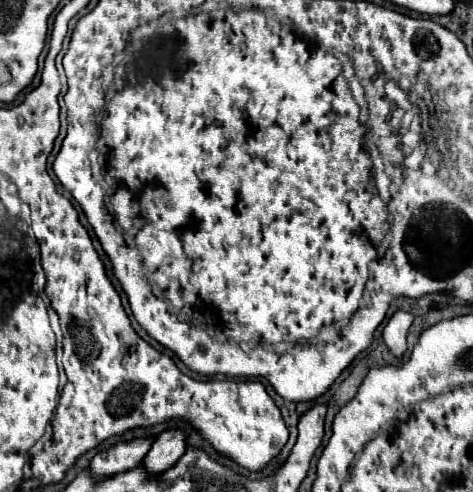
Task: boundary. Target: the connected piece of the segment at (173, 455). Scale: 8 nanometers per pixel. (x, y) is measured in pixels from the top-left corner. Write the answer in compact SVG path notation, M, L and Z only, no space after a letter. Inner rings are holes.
M182 429L162 431L142 463L150 473L162 473L162 469L170 469L186 451L186 439L188 435Z

